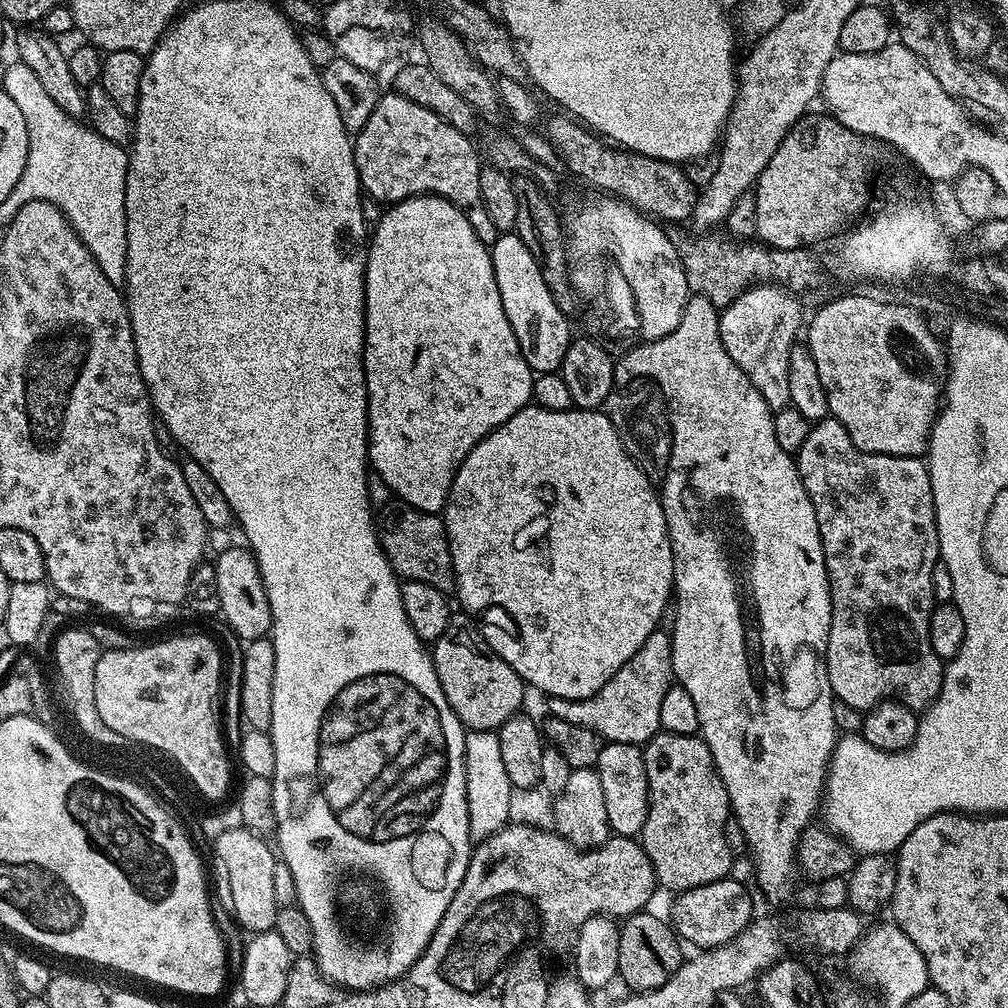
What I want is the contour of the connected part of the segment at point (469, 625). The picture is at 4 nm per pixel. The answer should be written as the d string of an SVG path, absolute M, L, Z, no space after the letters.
M453 615L446 630L431 645L432 665L438 674L442 694L465 729L473 732L499 730L511 716L521 711L526 685L524 679L482 638L473 617Z

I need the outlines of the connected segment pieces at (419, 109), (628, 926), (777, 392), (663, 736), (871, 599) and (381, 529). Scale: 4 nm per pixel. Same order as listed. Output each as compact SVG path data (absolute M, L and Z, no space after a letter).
M395 90L385 91L378 106L374 106L374 114L370 114L366 126L362 126L362 130L354 136L352 153L360 175L361 189L371 199L379 200L384 206L397 204L399 200L409 200L412 196L440 196L458 206L458 210L466 214L466 222L474 226L474 234L478 234L480 241L490 246L501 232L494 226L494 221L491 220L490 213L486 211L486 206L482 202L482 190L478 187L482 160L476 157L476 148L468 139L465 133L459 132L425 106L418 106L418 103Z
M638 911L625 917L620 927L618 946L619 979L632 992L650 992L665 984L680 969L684 961L683 943L669 921Z
M753 286L748 291L743 292L741 296L736 298L734 302L730 302L730 306L720 312L720 337L722 338L722 346L726 346L726 354L730 354L730 358L734 358L734 362L738 362L738 366L742 370L742 374L746 374L746 378L750 378L750 382L758 390L758 394L762 394L762 398L767 402L768 407L775 410L777 408L787 408L792 403L790 398L790 374L788 367L790 366L790 350L792 345L797 343L799 334L802 332L802 324L800 328L800 304L795 295L783 290L778 286Z
M663 730L656 733L642 748L648 779L648 817L638 837L654 866L656 883L679 894L718 882L729 875L734 863L730 846L726 846L726 822L730 818L726 786L714 766L714 758L699 736L672 736Z
M825 418L815 421L806 434L806 442L802 442L800 451L795 457L800 477L806 486L806 494L814 506L814 518L818 518L818 530L824 547L824 561L828 571L828 583L832 585L832 617L830 618L830 634L828 649L824 655L824 663L828 666L828 677L833 697L846 706L854 706L861 710L873 708L882 700L900 700L907 708L923 710L936 699L944 681L944 664L940 656L934 654L934 646L930 646L930 618L936 592L932 589L932 575L938 572L940 560L940 543L936 529L936 511L934 510L934 494L930 486L928 465L923 459L914 456L887 456L877 452L863 452L850 442L850 434L846 434L846 426L842 422Z
M389 502L379 509L374 523L376 536L380 539L380 548L386 554L390 566L396 571L396 575L401 581L426 582L426 586L434 586L434 590L439 592L455 593L456 575L452 569L452 555L448 545L448 535L444 529L443 515L435 512L423 512L403 502Z

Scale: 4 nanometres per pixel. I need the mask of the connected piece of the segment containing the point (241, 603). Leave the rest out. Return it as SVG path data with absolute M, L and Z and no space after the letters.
M233 546L215 557L214 567L220 599L219 615L224 616L234 635L241 636L241 641L265 639L272 631L272 611L255 556L247 547Z

